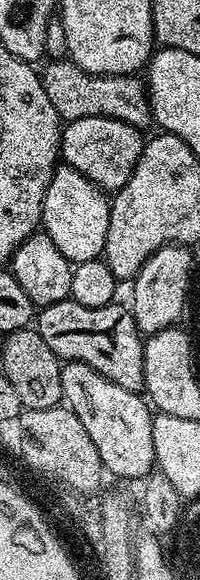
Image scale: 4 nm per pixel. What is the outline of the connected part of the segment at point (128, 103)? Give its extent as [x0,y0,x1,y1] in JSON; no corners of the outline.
[42,58,152,130]

